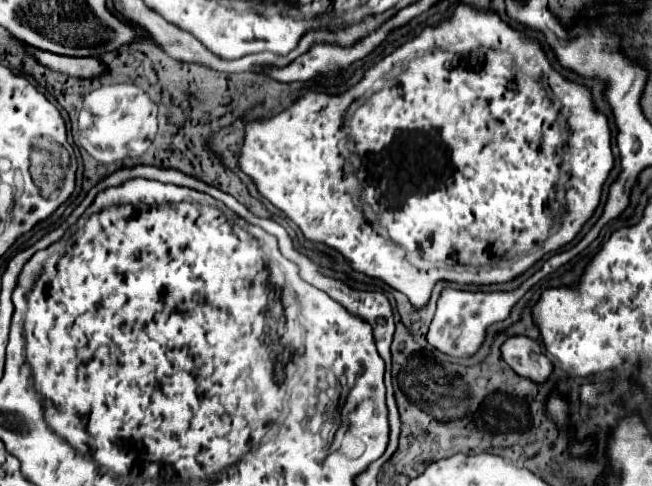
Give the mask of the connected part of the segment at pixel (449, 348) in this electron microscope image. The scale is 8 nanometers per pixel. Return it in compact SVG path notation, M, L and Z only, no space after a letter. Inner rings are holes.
M448 287L442 291L438 299L438 309L428 331L428 343L440 353L450 355L450 357L462 357L462 359L472 357L484 343L488 327L498 321L504 321L510 315L512 307L514 307L514 291L512 293L504 291L500 297L498 291L470 293L470 291L458 291L458 289ZM500 301L502 303L506 301L506 305L498 305Z

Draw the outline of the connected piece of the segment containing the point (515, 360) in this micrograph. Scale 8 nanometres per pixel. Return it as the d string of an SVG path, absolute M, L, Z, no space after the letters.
M512 337L502 345L502 357L504 361L520 375L520 377L530 377L530 381L538 381L538 383L546 383L548 377L552 375L554 367L550 363L550 359L540 351L540 343L528 337Z

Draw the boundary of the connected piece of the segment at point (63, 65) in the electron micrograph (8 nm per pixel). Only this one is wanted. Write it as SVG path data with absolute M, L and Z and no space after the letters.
M26 47L40 65L50 67L54 71L62 71L66 75L74 75L74 77L92 77L92 75L102 75L106 71L106 65L96 59L96 57L62 57L62 55L54 55L54 53L46 53L34 47Z

